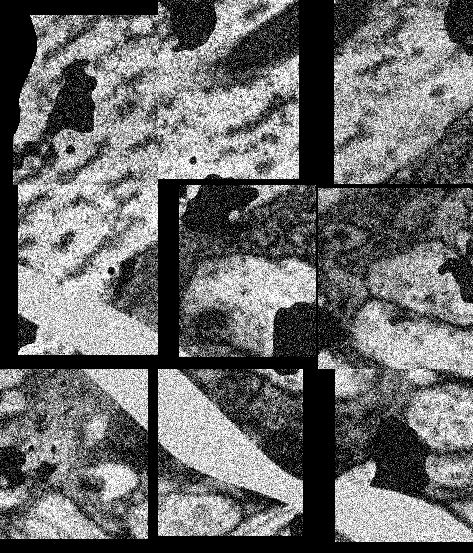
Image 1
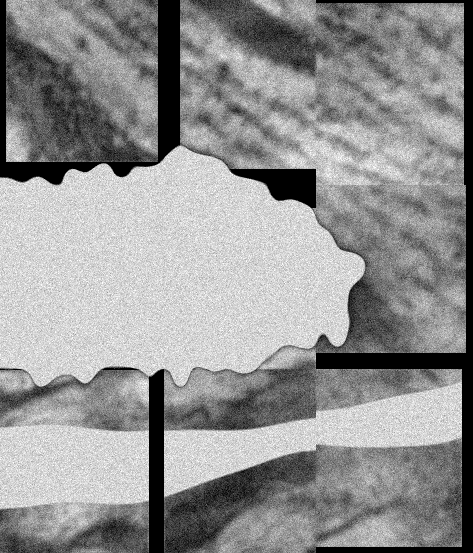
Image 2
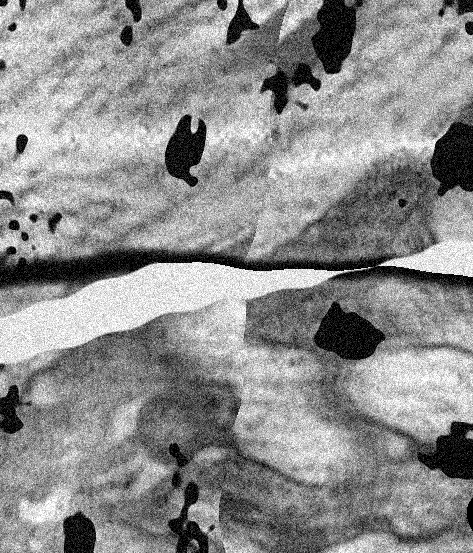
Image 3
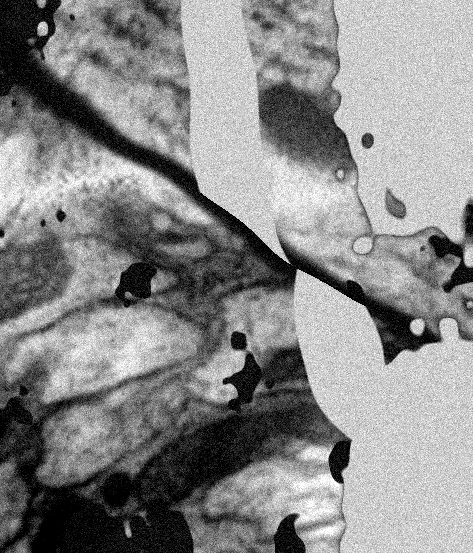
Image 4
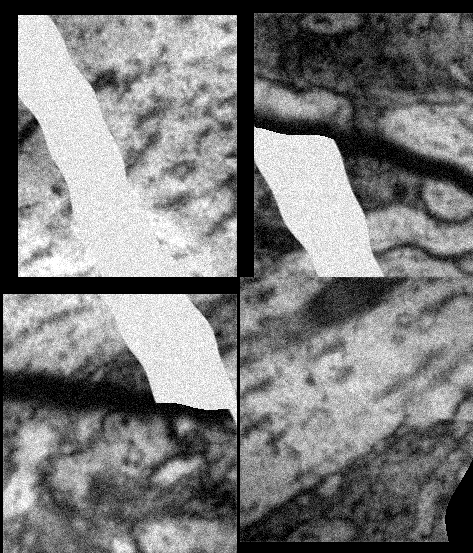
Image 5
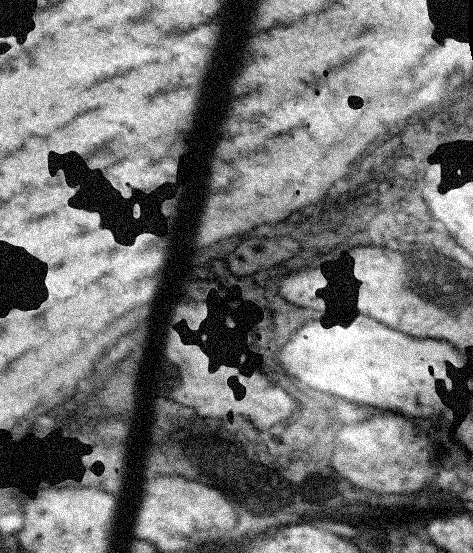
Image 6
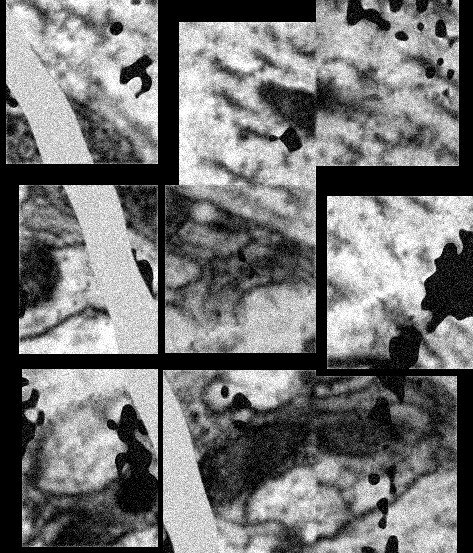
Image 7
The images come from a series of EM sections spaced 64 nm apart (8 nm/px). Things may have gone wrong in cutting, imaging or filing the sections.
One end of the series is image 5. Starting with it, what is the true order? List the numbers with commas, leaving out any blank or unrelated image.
5, 3, 1, 2, 6, 7, 4

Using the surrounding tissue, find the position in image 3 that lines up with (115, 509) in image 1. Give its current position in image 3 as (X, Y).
(145, 501)

